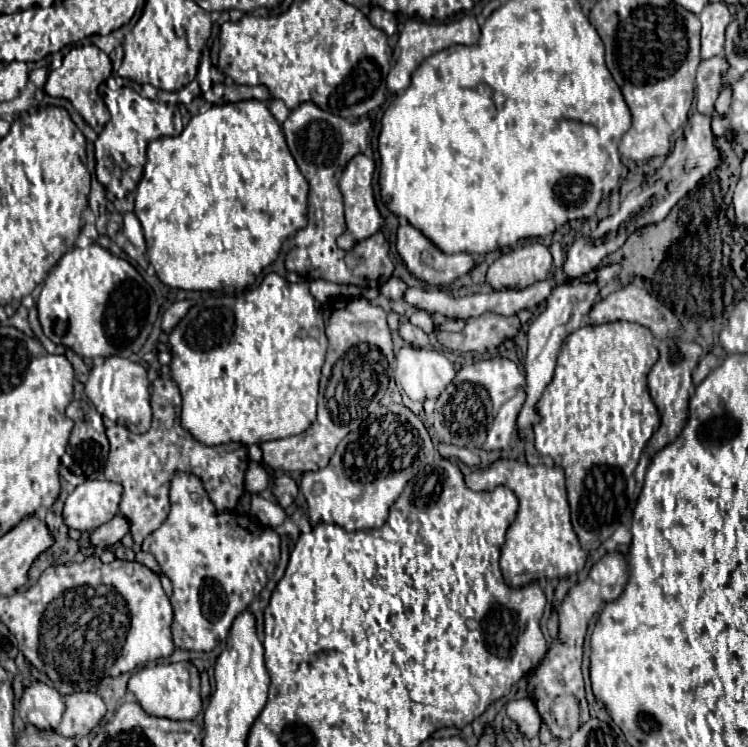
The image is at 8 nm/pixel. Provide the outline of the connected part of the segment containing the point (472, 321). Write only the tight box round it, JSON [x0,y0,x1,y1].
[436,313,520,353]

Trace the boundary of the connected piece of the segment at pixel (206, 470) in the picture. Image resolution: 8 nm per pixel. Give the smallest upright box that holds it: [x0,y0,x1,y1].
[106,377,248,543]

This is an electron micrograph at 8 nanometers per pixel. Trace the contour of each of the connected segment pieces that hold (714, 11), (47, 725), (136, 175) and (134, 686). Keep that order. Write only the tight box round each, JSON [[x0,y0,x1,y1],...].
[[700,3,732,59],[18,681,64,729],[94,85,184,199],[128,661,202,721]]

